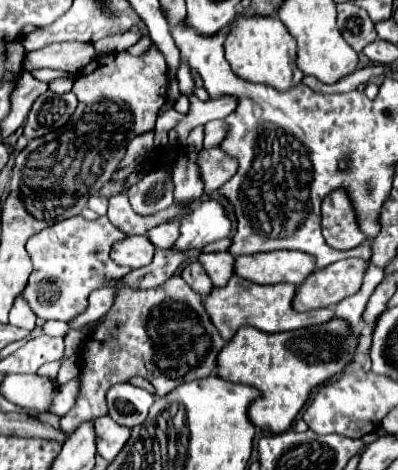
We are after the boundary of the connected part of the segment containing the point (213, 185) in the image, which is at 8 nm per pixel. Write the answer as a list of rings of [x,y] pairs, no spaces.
[[[203,148],[197,158],[199,174],[203,180],[203,194],[211,196],[221,184],[237,170],[237,160],[225,156],[219,148]]]

